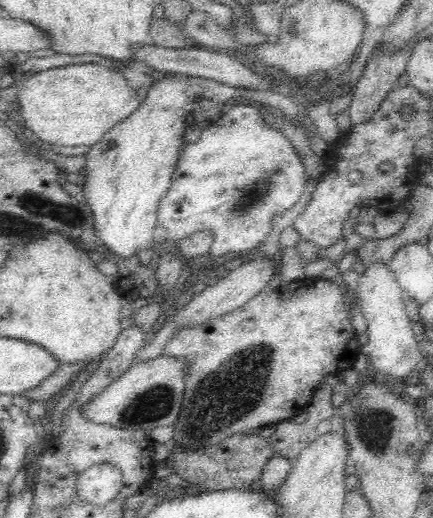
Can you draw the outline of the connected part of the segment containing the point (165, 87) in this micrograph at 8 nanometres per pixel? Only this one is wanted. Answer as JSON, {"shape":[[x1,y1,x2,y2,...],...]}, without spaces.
{"shape":[[167,74,161,81,154,81,147,98,130,117,91,146,85,155,87,176,80,197,91,210,95,236,107,246,112,257,125,259,149,249,160,254,152,240,153,229,157,226,157,205,171,185,175,161,185,145,182,135,189,127,203,130,214,125,223,115,221,107,234,98,278,108,303,128,309,103,306,100,271,90,249,91,210,79]]}

